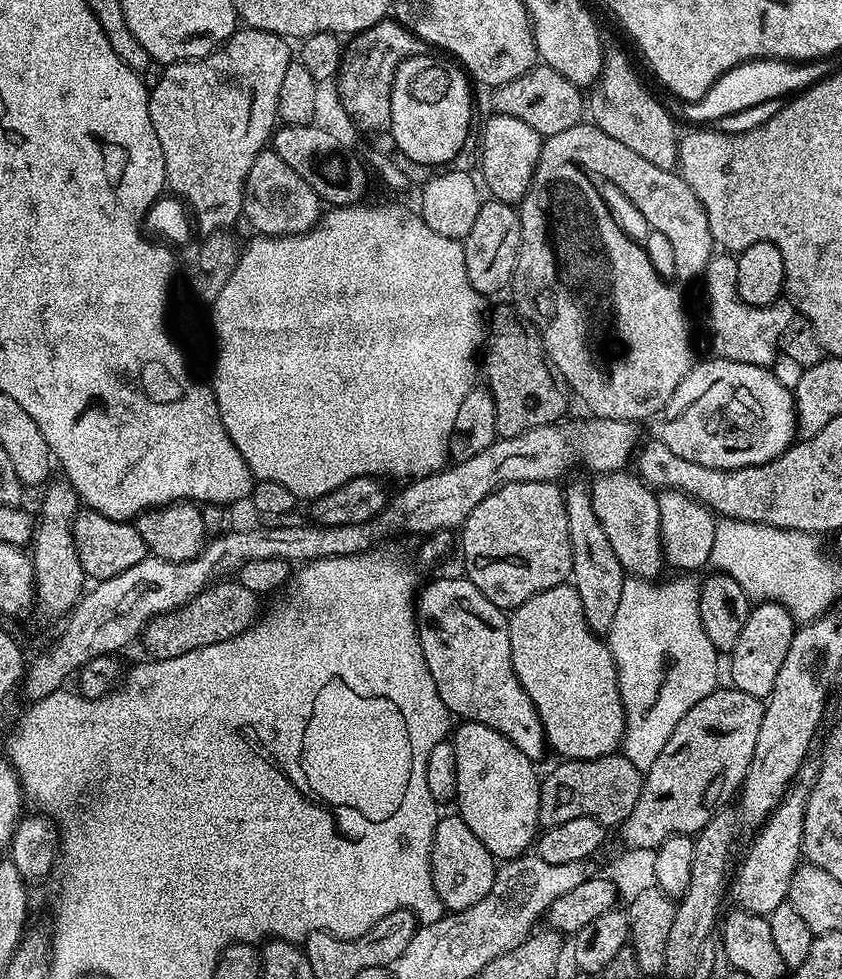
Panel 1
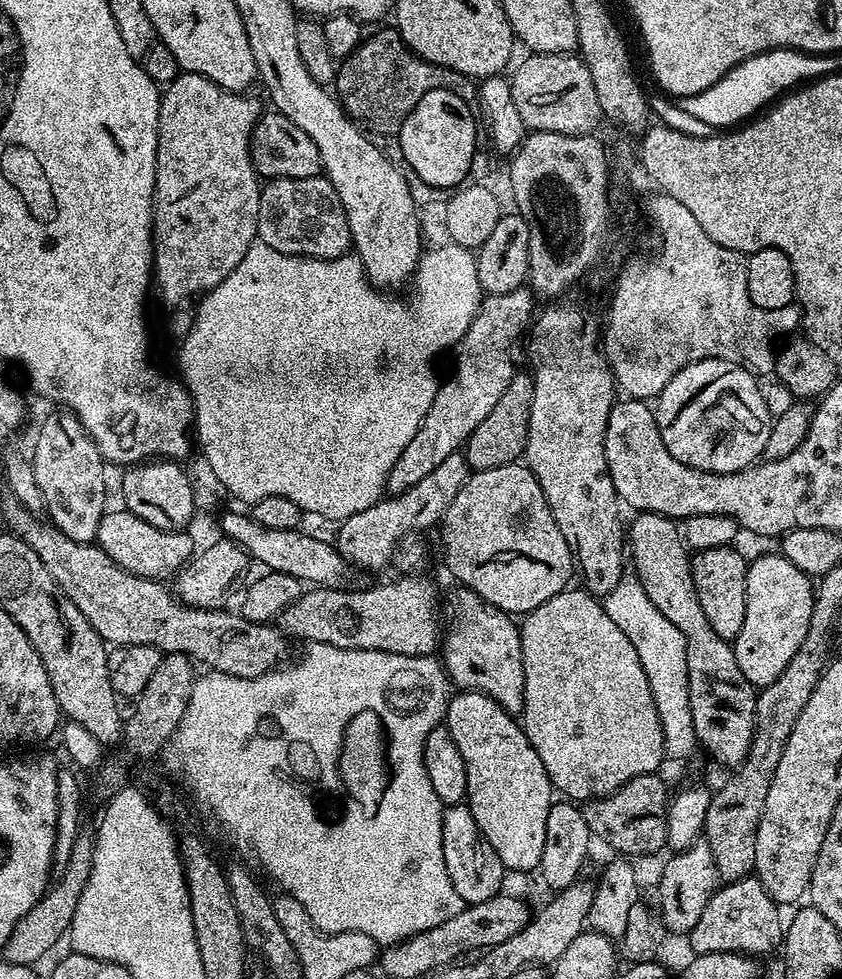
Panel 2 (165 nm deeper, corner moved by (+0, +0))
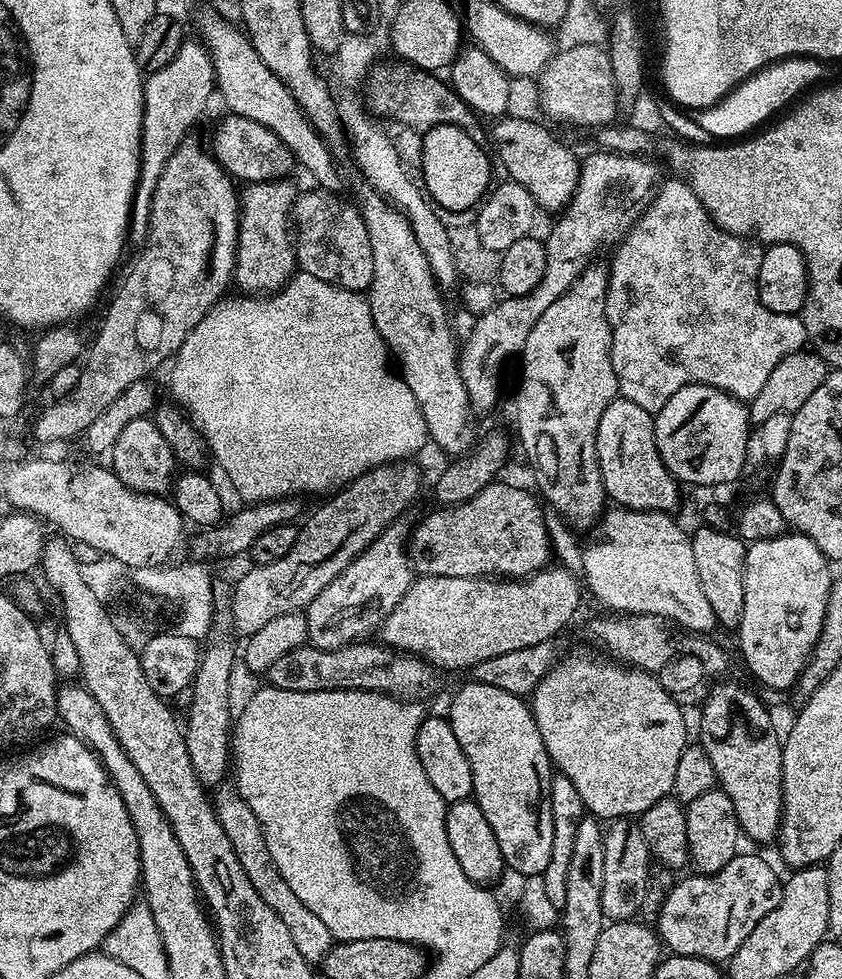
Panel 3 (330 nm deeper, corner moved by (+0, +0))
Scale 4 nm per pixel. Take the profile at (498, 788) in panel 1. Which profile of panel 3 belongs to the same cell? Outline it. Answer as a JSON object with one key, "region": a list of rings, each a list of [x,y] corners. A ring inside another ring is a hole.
{"region":[[[469,682],[453,694],[446,718],[470,762],[474,774],[472,796],[482,814],[486,814],[494,838],[498,838],[498,850],[502,850],[505,865],[511,871],[513,868],[520,878],[543,876],[546,866],[550,866],[550,850],[554,846],[554,822],[550,814],[550,782],[554,769],[546,754],[542,734],[538,734],[529,701],[510,694],[510,690],[498,690],[498,686]]]}

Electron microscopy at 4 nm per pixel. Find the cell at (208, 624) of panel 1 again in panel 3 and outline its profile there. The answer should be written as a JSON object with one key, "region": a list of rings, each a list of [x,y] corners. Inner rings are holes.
{"region":[[[563,566],[542,568],[523,578],[420,576],[413,579],[394,610],[390,610],[390,614],[386,614],[386,618],[381,620],[378,636],[388,647],[397,652],[420,656],[437,670],[472,670],[477,664],[486,662],[486,658],[498,658],[498,654],[510,654],[510,650],[526,650],[526,646],[555,641],[555,636],[571,622],[572,615],[580,604],[580,588],[582,592],[577,573]]]}

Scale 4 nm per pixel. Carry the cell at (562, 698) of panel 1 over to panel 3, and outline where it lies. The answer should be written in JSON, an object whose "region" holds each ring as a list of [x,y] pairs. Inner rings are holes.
{"region":[[[576,652],[573,656],[557,659],[551,670],[542,677],[538,686],[530,694],[530,707],[532,717],[538,726],[538,734],[542,734],[542,742],[546,746],[546,754],[556,772],[566,774],[574,787],[578,789],[578,798],[582,798],[585,813],[591,814],[601,822],[611,822],[621,818],[638,818],[654,806],[654,802],[671,797],[673,795],[674,773],[678,767],[678,757],[682,755],[684,747],[690,743],[688,736],[688,724],[684,721],[685,709],[681,707],[673,696],[657,682],[655,676],[643,672],[641,668],[634,668],[627,664],[621,664],[619,660],[613,660],[607,655],[595,656],[592,652]]]}

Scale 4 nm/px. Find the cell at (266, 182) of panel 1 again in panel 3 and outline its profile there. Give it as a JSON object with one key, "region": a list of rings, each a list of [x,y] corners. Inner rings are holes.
{"region":[[[328,190],[315,191],[301,191],[292,208],[294,247],[299,271],[314,274],[314,278],[318,278],[322,282],[336,284],[351,292],[364,292],[372,287],[374,278],[374,250],[370,250],[370,234],[366,230],[366,222],[353,205],[351,208],[350,205],[343,204],[336,194]]]}

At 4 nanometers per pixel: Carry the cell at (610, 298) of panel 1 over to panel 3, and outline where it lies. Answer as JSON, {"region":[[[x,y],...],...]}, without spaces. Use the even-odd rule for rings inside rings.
{"region":[[[505,114],[495,121],[492,128],[492,144],[496,147],[495,159],[508,171],[507,179],[520,184],[536,199],[537,209],[544,208],[551,214],[559,214],[576,189],[580,177],[581,161],[551,132],[536,120],[524,116]]]}

